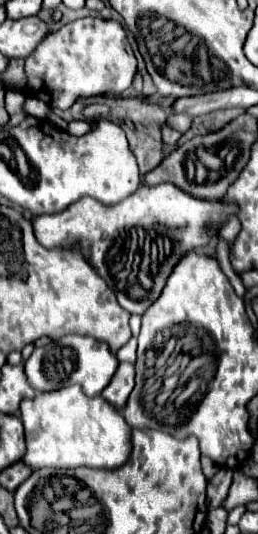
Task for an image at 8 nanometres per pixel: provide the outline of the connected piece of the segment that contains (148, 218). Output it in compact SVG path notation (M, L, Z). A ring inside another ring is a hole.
M160 183L156 187L146 187L140 185L136 193L132 193L128 199L120 201L118 205L102 205L96 199L80 199L72 203L72 207L66 207L60 213L50 213L50 215L38 215L32 217L32 229L40 245L48 249L64 247L64 249L82 249L82 255L86 261L94 267L98 275L112 287L116 293L120 305L136 315L142 315L162 293L162 287L172 273L172 267L178 263L178 259L196 249L202 247L210 241L210 237L216 235L218 225L228 217L234 215L234 207L224 207L220 203L208 203L194 199L192 195L180 191L172 183Z

